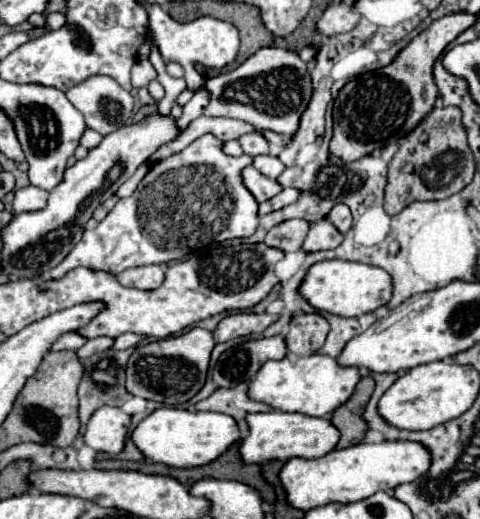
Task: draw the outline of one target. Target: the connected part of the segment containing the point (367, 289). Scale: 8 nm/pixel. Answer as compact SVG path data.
M324 260L314 264L306 272L298 292L312 308L320 312L354 318L354 316L374 312L376 308L388 304L392 296L392 280L382 268L376 268L376 266L366 266L358 262L348 262L348 260Z

